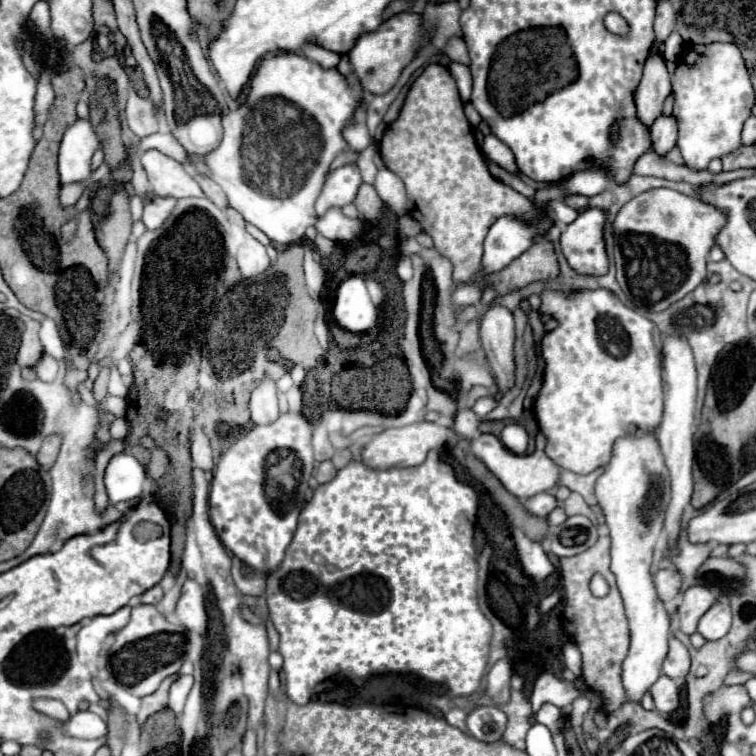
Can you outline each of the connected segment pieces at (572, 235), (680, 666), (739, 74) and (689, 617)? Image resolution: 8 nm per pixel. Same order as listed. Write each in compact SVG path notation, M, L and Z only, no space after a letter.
M586 209L560 235L560 249L578 275L606 275L608 255L604 245L604 209Z
M670 637L670 651L664 659L662 671L674 681L682 681L690 671L690 653L686 645L682 645L676 637Z
M734 43L690 45L672 75L672 93L672 115L678 123L676 147L686 167L702 171L712 159L724 157L742 145L740 133L744 121L752 115L754 89L740 49Z
M690 587L682 595L682 603L678 607L680 631L686 635L696 633L698 619L716 603L716 595L708 587Z

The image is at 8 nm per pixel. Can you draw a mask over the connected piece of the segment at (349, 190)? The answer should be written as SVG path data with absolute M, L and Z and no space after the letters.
M346 165L332 171L316 201L316 213L324 215L332 207L344 207L352 203L360 185L362 185L362 177L356 165Z

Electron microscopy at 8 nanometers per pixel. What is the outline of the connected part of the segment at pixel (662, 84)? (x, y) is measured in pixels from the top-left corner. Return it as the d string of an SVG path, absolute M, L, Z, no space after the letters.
M654 53L648 57L644 65L644 75L634 95L640 121L650 127L662 113L662 103L668 95L670 95L670 73L666 69L664 57L660 53Z

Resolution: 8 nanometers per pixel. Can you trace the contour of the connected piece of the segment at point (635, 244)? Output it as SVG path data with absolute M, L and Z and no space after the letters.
M652 189L628 201L614 221L616 279L636 305L664 311L706 279L708 253L726 223L726 211L674 189Z

